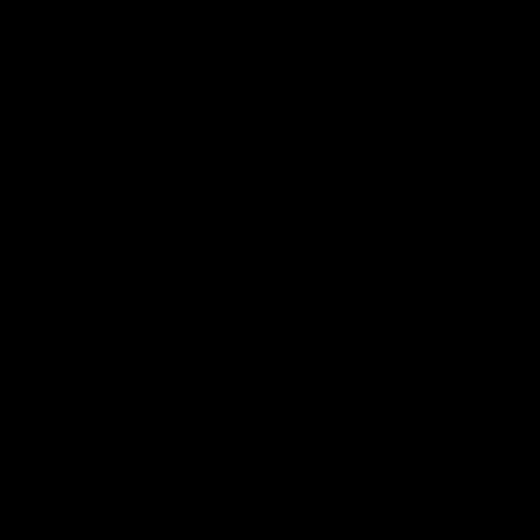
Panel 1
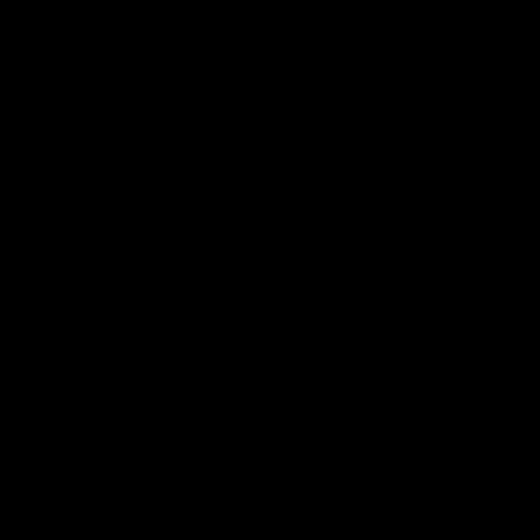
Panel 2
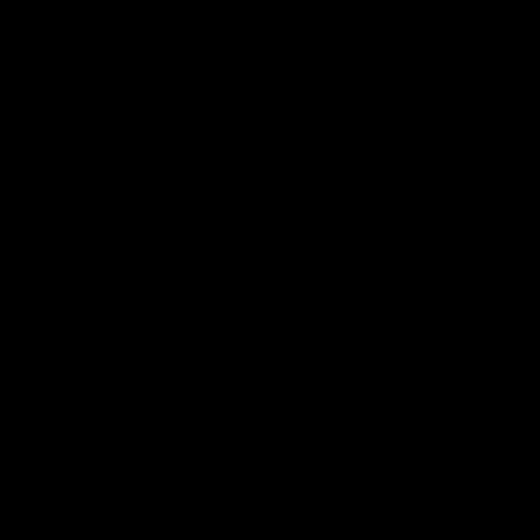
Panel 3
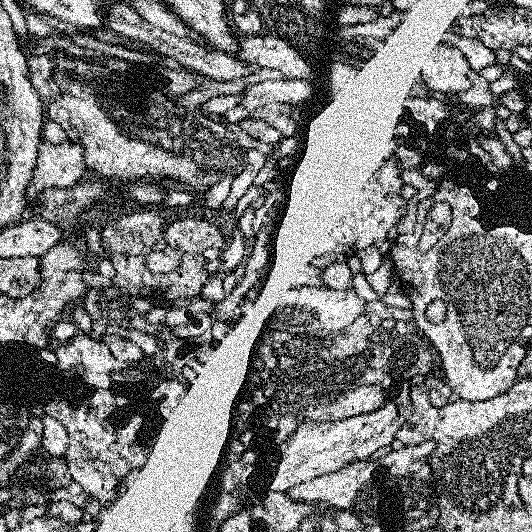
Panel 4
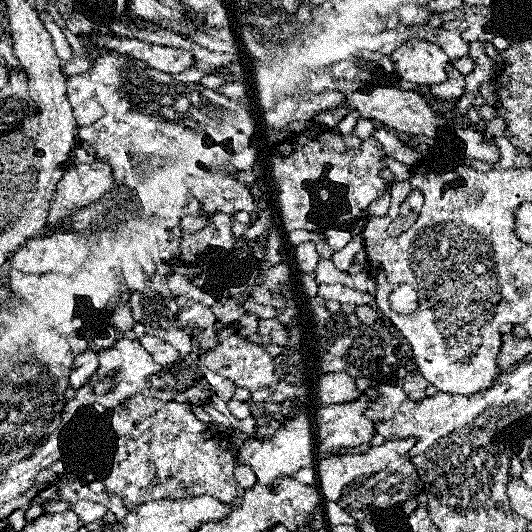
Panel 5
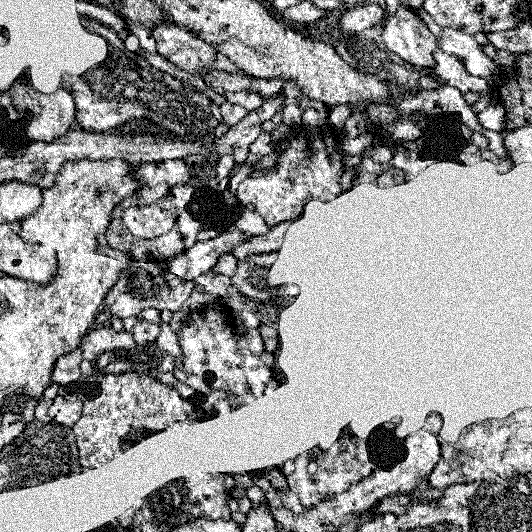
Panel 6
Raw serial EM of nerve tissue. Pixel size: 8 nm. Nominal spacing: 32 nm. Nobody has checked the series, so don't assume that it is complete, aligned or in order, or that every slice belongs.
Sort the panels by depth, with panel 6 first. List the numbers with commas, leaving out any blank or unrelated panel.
6, 4, 5

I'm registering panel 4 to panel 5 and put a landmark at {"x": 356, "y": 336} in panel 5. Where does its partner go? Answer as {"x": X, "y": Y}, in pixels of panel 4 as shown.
{"x": 396, "y": 349}

